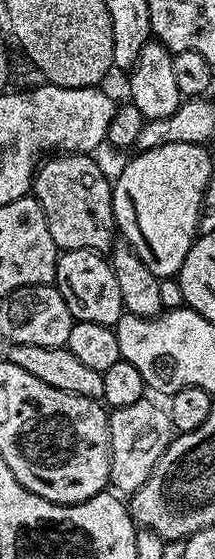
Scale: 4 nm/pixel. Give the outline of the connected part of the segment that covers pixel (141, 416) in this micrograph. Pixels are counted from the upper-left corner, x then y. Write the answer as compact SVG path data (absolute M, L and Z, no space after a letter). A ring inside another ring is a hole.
M141 400L117 406L108 415L108 443L110 444L110 482L121 495L131 496L154 472L154 464L172 443L174 431L167 409L156 402Z

